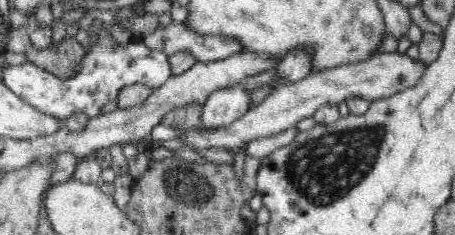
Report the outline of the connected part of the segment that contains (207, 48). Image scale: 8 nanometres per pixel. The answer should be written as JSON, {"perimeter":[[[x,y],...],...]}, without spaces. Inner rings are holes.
{"perimeter":[[[174,21],[167,26],[158,26],[144,38],[144,43],[166,52],[168,56],[183,52],[191,54],[193,61],[204,63],[226,59],[230,55],[240,53],[243,48],[237,39],[199,35],[185,22]]]}

